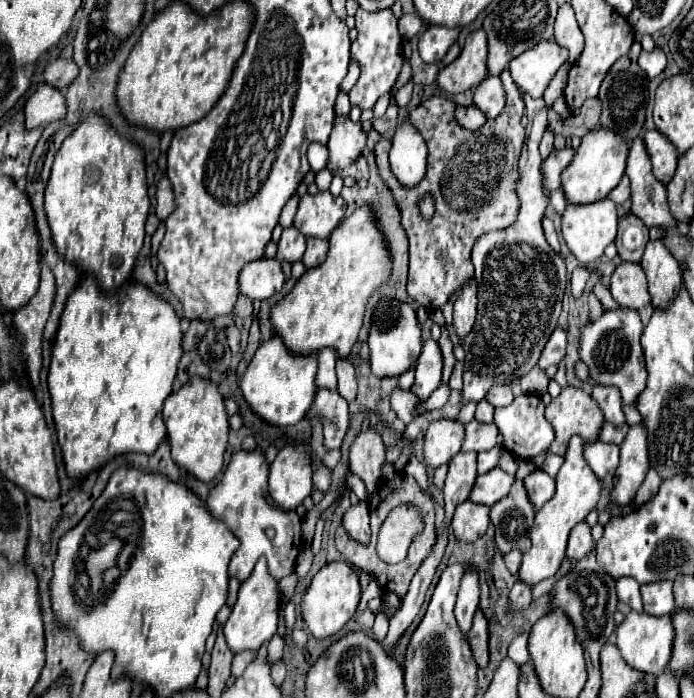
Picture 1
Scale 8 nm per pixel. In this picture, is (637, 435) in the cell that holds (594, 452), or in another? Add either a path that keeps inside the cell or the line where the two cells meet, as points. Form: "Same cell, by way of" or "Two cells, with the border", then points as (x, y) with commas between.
Two cells, with the border (611, 493), (614, 489), (615, 473), (617, 472), (617, 467), (619, 464), (620, 446)

